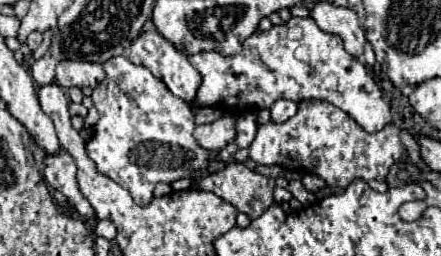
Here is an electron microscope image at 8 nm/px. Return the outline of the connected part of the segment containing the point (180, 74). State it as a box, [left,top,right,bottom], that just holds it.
[127,30,201,102]

